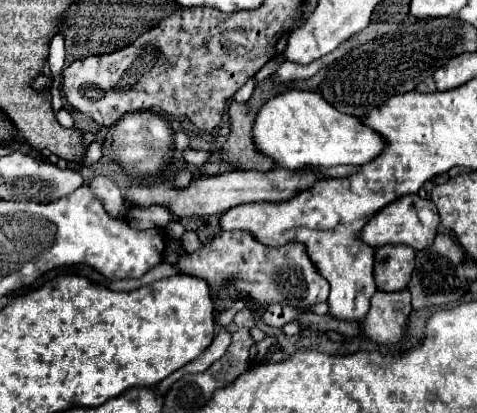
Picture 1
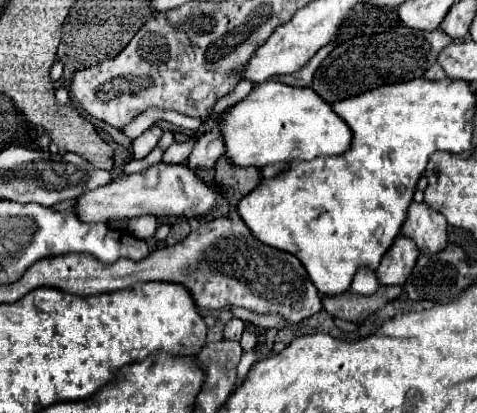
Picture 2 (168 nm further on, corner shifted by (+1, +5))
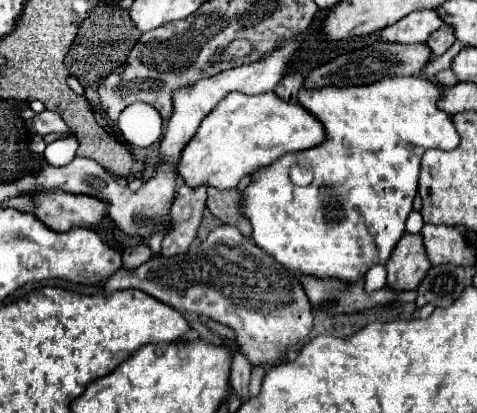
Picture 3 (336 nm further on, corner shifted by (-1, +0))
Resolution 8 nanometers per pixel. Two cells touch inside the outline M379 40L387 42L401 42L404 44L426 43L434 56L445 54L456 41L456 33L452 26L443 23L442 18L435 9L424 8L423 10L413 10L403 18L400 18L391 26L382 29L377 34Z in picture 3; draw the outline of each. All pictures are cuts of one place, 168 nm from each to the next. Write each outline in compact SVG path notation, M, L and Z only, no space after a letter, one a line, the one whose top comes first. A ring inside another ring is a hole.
M435 9L413 10L391 26L382 29L377 36L379 40L387 42L425 43L442 23L442 18Z
M442 23L442 26L435 30L431 34L431 38L428 38L425 43L432 49L434 56L441 56L441 54L445 54L452 47L455 41L456 33L454 28L446 23Z

